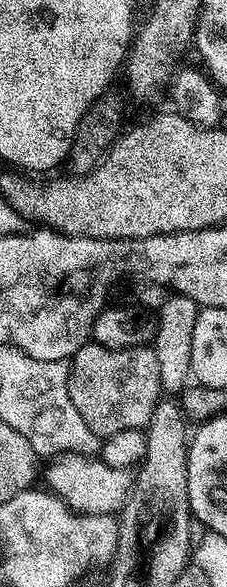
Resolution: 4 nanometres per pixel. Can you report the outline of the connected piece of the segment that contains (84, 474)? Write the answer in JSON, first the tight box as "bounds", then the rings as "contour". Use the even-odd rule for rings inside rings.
{"bounds":[44,454,133,515],"contour":[[[59,454],[45,470],[44,485],[61,498],[66,506],[79,514],[116,515],[124,510],[133,488],[133,470],[111,468],[111,464],[101,461],[100,457],[88,454]]]}

